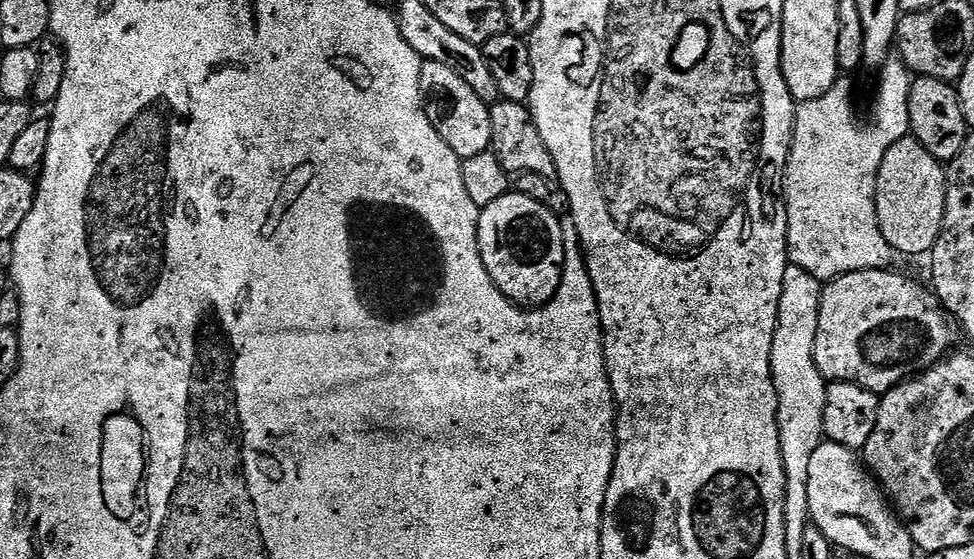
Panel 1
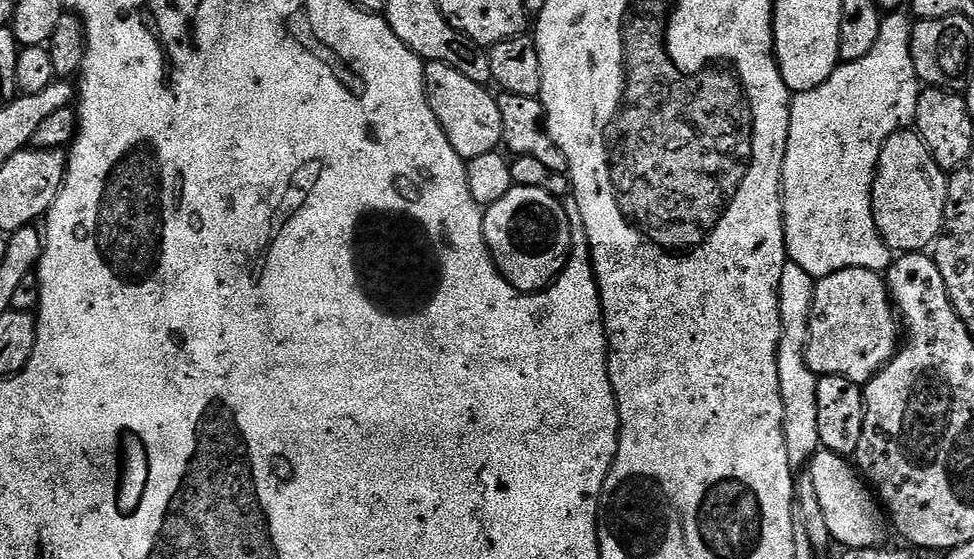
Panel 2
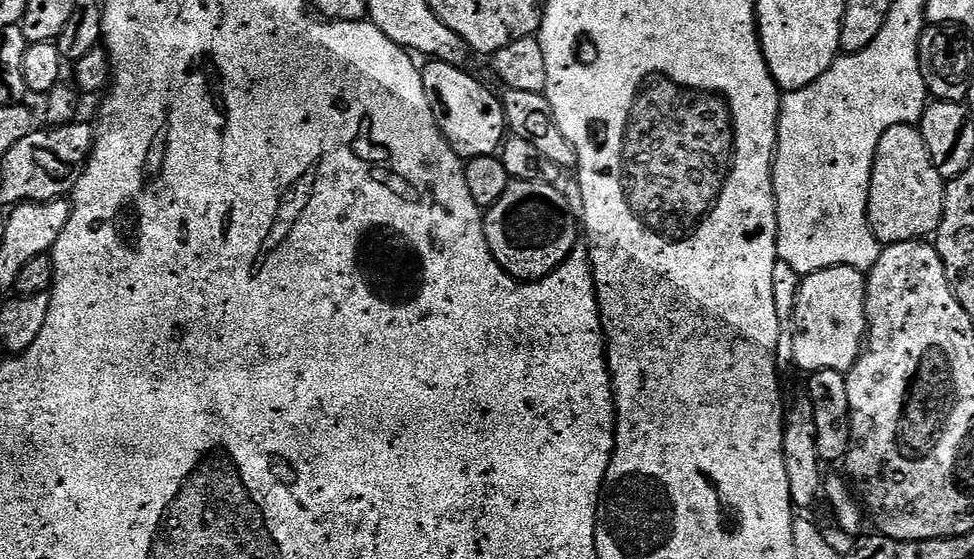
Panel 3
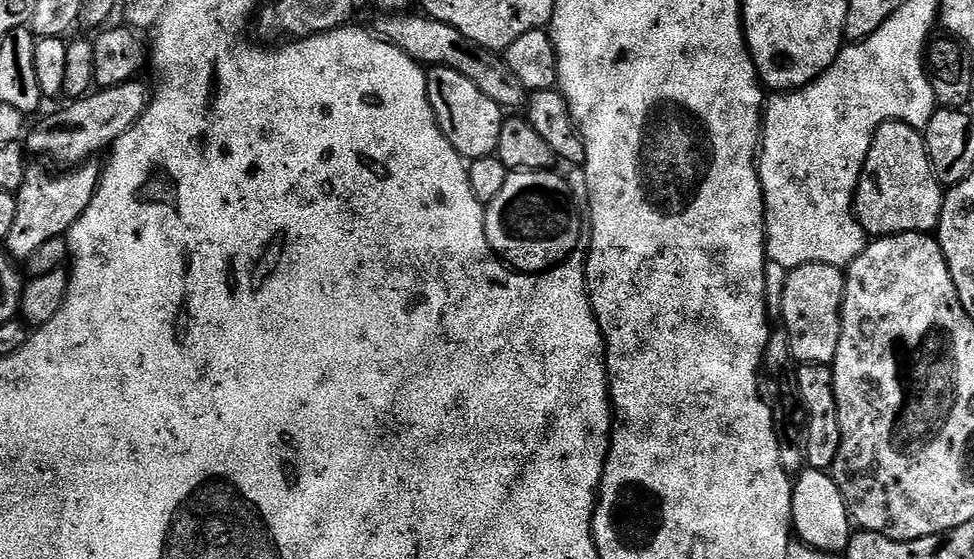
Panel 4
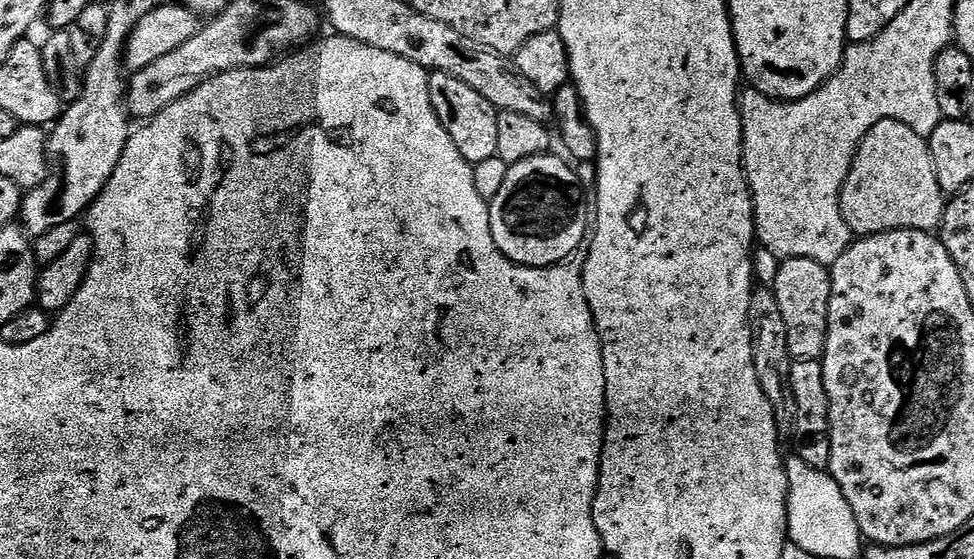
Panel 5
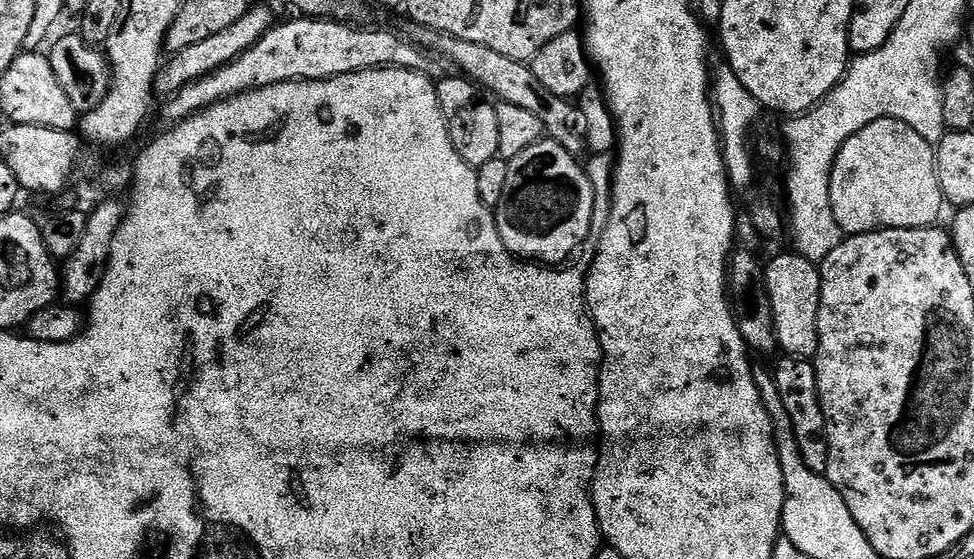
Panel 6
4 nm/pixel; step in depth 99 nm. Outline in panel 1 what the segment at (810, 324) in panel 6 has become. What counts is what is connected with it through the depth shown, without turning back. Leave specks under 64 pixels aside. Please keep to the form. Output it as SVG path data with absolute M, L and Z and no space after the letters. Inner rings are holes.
M882 268L851 272L827 281L820 294L818 338L814 340L814 360L825 381L857 384L883 394L945 359L957 347L958 325L935 295L925 288L899 276L896 270Z

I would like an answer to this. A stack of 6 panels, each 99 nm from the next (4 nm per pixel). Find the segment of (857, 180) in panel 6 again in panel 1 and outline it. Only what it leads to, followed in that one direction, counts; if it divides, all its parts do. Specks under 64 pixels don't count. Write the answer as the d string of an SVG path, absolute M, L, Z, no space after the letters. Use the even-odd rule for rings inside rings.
M909 134L886 150L882 166L878 166L876 209L882 238L890 242L893 253L920 256L923 252L924 255L931 253L932 247L939 244L947 185L945 165L936 160L915 136Z

